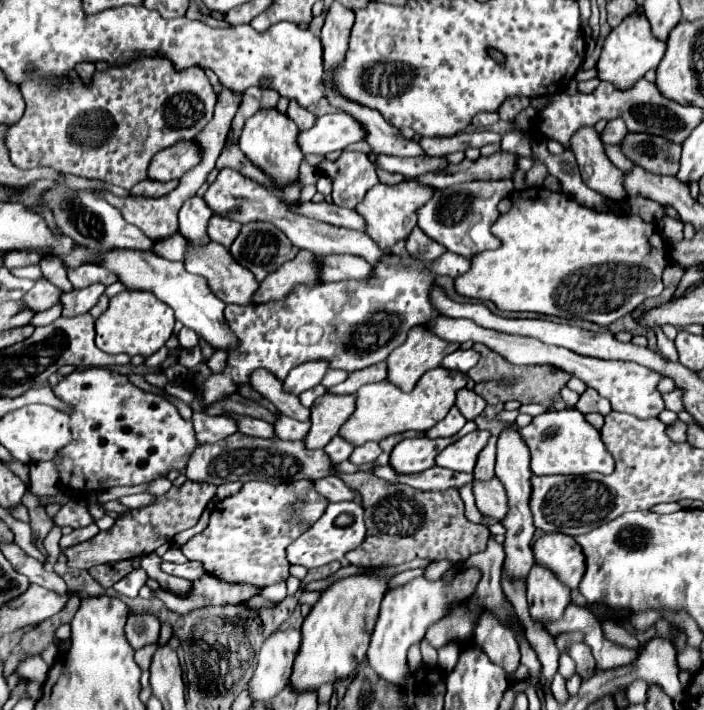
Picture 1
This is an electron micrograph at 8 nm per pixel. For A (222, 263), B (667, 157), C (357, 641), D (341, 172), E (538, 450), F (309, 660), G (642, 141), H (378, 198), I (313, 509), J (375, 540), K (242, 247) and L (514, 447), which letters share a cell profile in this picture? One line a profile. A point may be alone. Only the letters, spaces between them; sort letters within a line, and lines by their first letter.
A
B G
C F
D
E
H
I
J
K
L

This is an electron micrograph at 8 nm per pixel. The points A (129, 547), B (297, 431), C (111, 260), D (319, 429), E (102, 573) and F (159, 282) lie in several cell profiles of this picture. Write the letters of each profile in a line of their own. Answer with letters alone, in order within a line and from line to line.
A
B
C F
D
E

